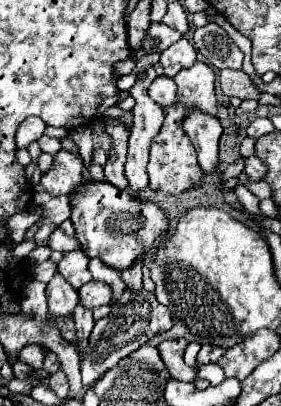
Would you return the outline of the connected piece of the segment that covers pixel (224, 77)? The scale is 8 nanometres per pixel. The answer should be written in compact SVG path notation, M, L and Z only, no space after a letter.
M231 69L219 71L219 85L227 97L239 97L241 101L259 99L259 91L255 89L255 85L249 81L249 77L243 71L231 71Z

